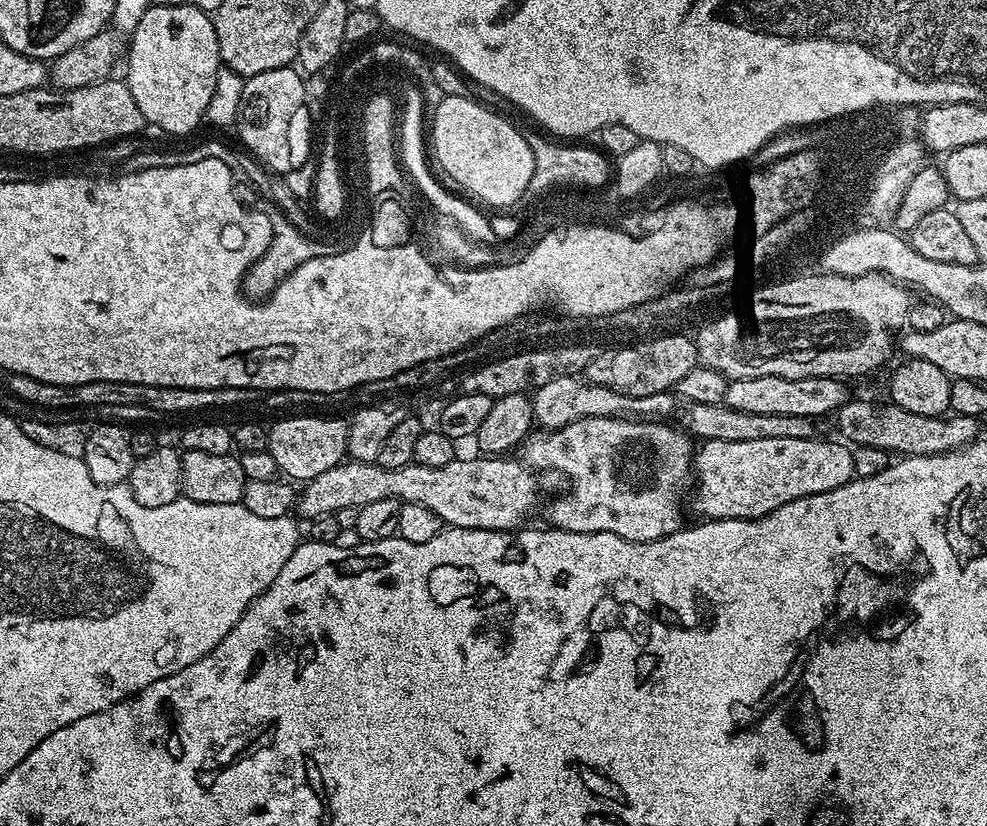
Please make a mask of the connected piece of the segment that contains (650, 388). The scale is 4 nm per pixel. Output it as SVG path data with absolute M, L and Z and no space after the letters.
M675 332L652 341L601 353L598 360L587 367L584 376L589 383L606 386L623 396L648 397L675 389L676 384L698 365L695 339Z

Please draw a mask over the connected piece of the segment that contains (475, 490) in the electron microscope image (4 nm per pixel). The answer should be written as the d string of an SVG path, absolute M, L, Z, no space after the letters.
M488 456L487 458L480 458L484 460L463 460L457 458L451 460L446 466L422 466L421 464L407 464L401 468L384 468L378 463L367 464L366 462L358 462L354 459L349 459L347 462L334 466L330 470L318 474L318 478L307 481L305 492L301 491L298 496L298 512L305 516L305 521L311 522L319 518L319 516L330 516L335 514L338 510L343 510L346 506L354 506L362 509L370 502L379 502L381 498L394 498L406 504L417 504L418 506L426 506L430 510L434 510L434 514L438 514L438 518L449 528L469 528L470 530L494 530L495 532L511 532L519 529L525 523L524 520L536 508L536 503L540 500L540 484L536 481L537 473L533 471L527 464L521 462L519 459L508 460L512 458L505 458L504 456Z

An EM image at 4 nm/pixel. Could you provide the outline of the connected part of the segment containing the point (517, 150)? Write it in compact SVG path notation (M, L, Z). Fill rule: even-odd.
M457 96L443 97L441 104L430 116L432 120L430 148L433 153L436 151L435 163L440 163L440 168L449 181L460 180L461 184L466 184L464 192L469 197L477 196L481 201L476 200L481 205L493 204L498 208L496 210L508 210L506 208L511 204L518 203L522 198L525 199L531 176L534 174L534 154L531 153L531 148L527 144L525 133L521 130L519 132L510 121L504 119L505 117L501 114L489 114L486 110L482 110L482 106Z

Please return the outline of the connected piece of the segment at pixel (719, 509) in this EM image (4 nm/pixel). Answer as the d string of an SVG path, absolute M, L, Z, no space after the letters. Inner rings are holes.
M839 439L818 440L703 441L694 454L694 495L690 508L692 504L693 510L700 515L697 517L704 520L757 520L769 516L778 506L786 506L786 502L834 490L854 479L852 448ZM716 472L725 472L728 476L716 476Z

